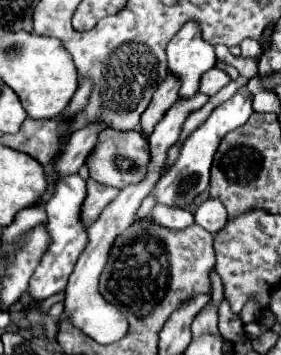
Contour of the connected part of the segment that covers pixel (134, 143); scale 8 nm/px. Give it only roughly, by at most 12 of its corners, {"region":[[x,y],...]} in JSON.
{"region":[[104,129],[88,157],[90,177],[124,189],[150,161],[138,131]]}

